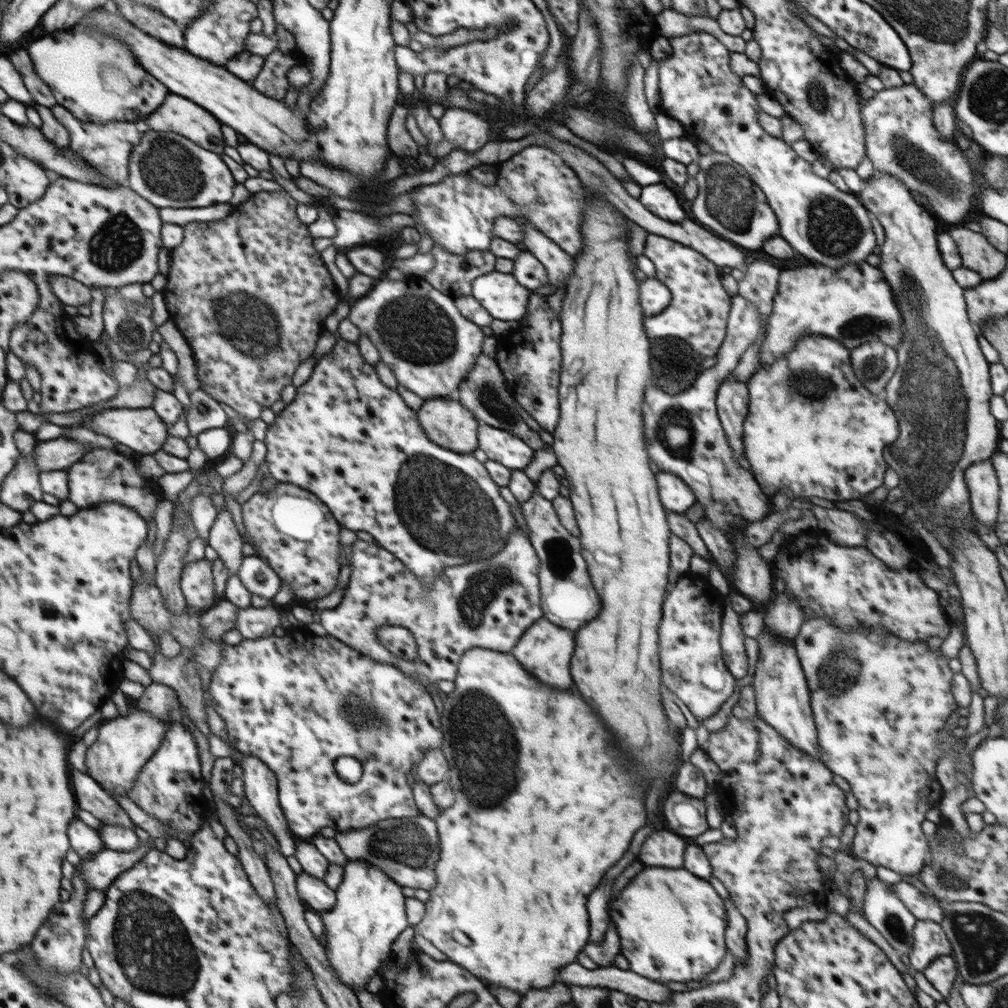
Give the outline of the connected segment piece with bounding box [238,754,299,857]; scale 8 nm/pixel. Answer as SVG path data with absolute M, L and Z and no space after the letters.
M257 755L245 756L242 764L242 780L245 796L255 812L270 827L279 844L279 851L285 856L295 853L299 839L288 828L288 821L279 805L278 778Z

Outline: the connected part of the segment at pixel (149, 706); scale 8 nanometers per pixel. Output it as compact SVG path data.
M151 683L149 687L145 688L144 694L136 700L136 706L132 709L145 710L156 715L157 718L164 719L166 723L172 724L168 717L170 716L170 710L181 708L181 704L174 692L170 686Z

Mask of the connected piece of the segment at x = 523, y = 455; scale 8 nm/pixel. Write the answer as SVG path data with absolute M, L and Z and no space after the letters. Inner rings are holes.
M484 423L477 426L477 439L480 450L484 450L490 460L509 469L524 470L535 455L535 450L521 438Z

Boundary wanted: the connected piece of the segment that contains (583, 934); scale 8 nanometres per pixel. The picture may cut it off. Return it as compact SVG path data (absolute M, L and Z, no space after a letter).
M470 648L461 656L453 682L456 689L446 696L440 720L443 732L441 749L450 765L448 779L454 790L454 804L443 809L435 821L439 841L438 860L434 867L437 883L429 890L429 899L425 902L422 920L413 928L415 934L420 934L429 940L442 954L446 954L450 961L468 970L476 978L524 995L533 988L548 988L559 982L559 970L567 964L576 963L576 956L589 943L590 921L588 906L586 906L588 896L600 884L604 872L624 856L636 830L646 824L644 800L642 800L642 792L636 788L630 776L632 772L626 772L624 760L620 752L616 752L610 734L604 730L600 718L592 712L592 708L580 698L580 694L560 692L554 688L546 690L544 684L534 680L518 664L511 652L500 654L494 650L474 650L474 648Z

